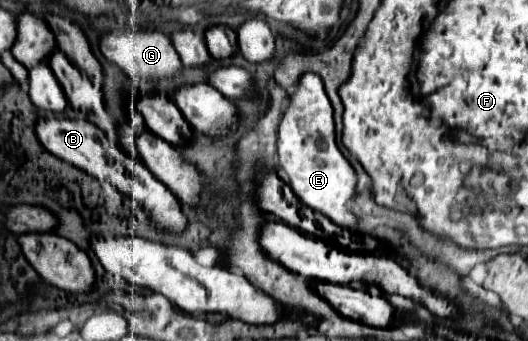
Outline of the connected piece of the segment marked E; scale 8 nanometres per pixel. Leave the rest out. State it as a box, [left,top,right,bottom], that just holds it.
[277,73,357,229]

